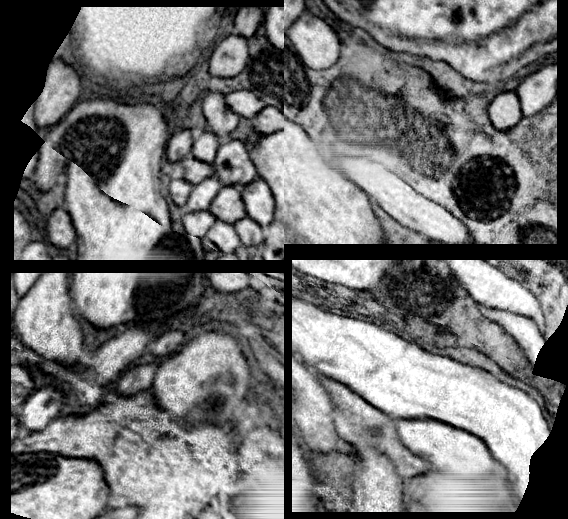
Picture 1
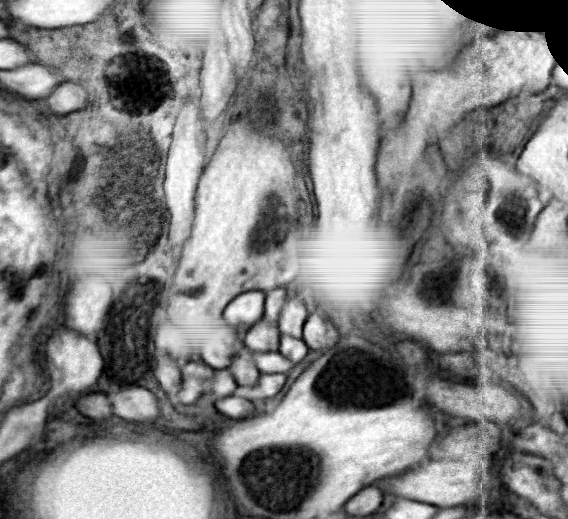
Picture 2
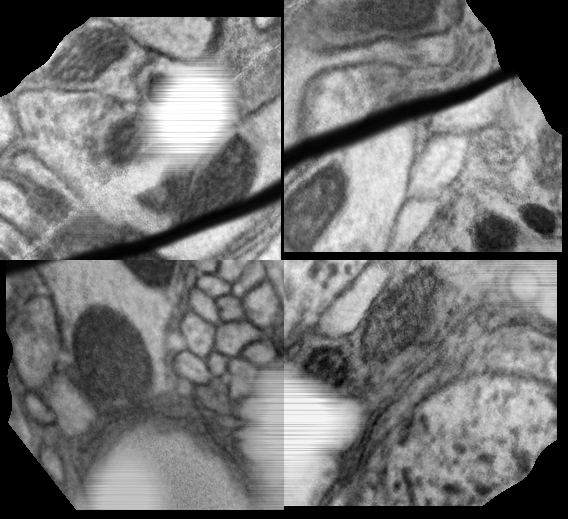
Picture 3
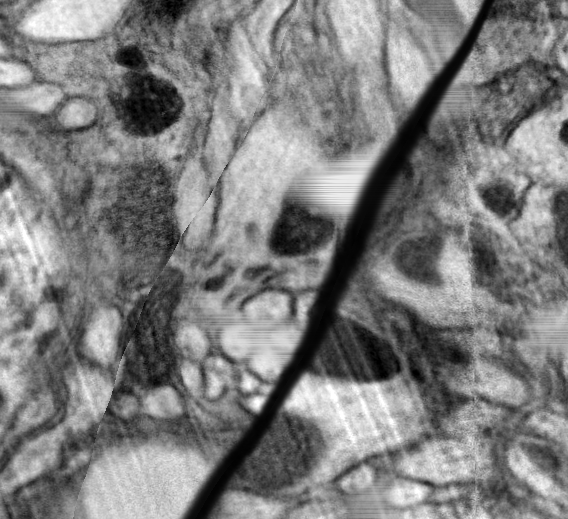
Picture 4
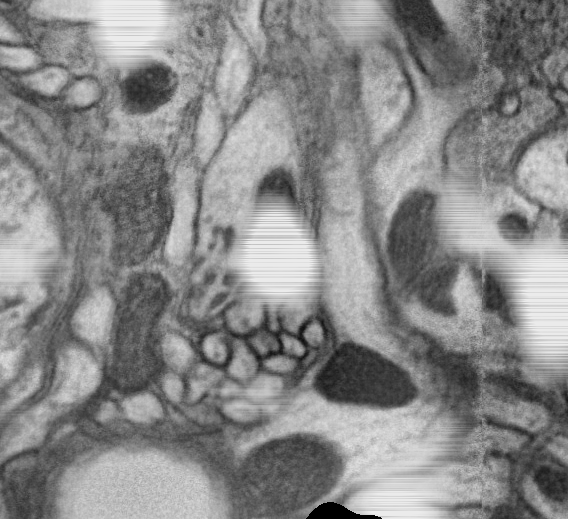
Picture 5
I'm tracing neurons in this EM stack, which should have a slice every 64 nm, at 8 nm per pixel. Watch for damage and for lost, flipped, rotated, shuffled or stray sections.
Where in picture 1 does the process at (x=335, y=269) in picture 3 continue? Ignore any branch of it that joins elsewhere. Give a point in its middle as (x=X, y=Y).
(x=298, y=209)

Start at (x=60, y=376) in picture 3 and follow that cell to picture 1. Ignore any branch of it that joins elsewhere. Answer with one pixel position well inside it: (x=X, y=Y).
(x=60, y=89)

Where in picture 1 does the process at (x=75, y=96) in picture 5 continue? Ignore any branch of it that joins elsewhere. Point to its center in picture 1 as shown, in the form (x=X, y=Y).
(x=504, y=111)

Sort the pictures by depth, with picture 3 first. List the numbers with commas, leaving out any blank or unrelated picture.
3, 5, 4, 2, 1

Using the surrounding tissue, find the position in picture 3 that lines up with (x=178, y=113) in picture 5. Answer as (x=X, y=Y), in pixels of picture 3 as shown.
(x=453, y=231)

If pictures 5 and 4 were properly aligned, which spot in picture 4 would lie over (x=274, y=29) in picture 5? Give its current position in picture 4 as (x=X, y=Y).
(x=300, y=26)

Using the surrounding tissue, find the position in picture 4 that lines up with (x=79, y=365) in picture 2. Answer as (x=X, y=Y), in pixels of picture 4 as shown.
(x=93, y=391)

